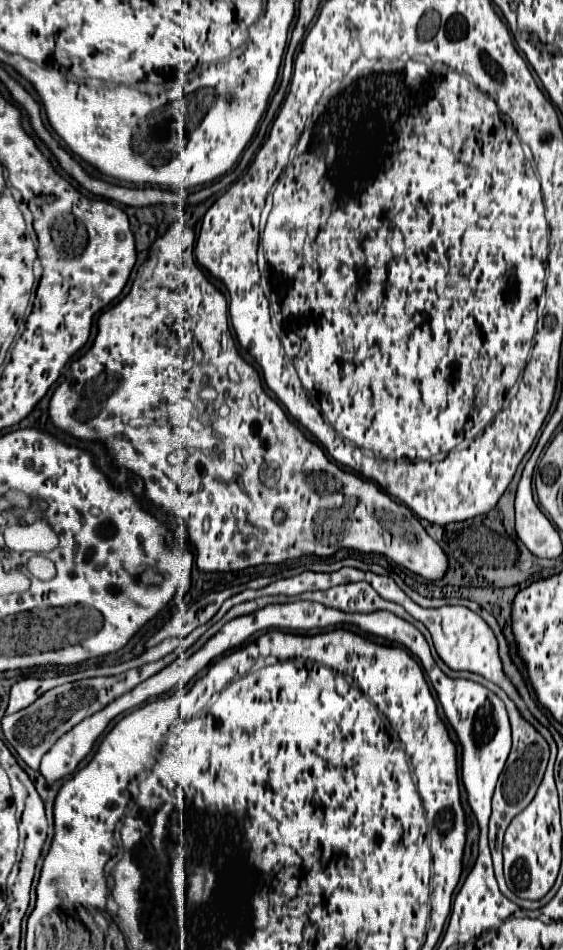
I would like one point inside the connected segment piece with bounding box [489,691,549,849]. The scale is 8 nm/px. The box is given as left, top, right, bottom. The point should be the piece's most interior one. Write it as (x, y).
(523, 771)

